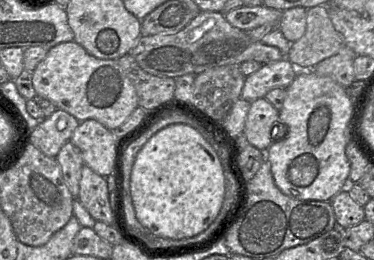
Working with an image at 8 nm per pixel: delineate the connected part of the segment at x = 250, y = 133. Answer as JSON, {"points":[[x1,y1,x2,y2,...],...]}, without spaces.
{"points":[[264,97,251,102,243,134,246,140,259,150,271,144,271,128,278,122,279,111]]}

